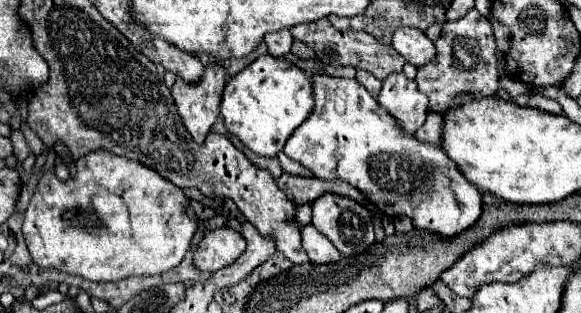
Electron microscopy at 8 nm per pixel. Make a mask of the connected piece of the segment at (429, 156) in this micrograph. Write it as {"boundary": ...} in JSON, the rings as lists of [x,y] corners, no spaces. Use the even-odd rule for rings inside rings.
{"boundary":[[[328,74],[312,76],[314,108],[302,126],[288,138],[284,154],[304,168],[308,168],[316,178],[322,180],[346,180],[360,192],[364,192],[386,216],[408,216],[416,228],[432,230],[440,236],[456,236],[466,226],[472,226],[482,214],[480,192],[456,170],[456,164],[444,156],[440,146],[422,144],[414,136],[404,134],[392,116],[378,106],[378,102],[368,94],[368,90],[354,78],[334,78]]]}

